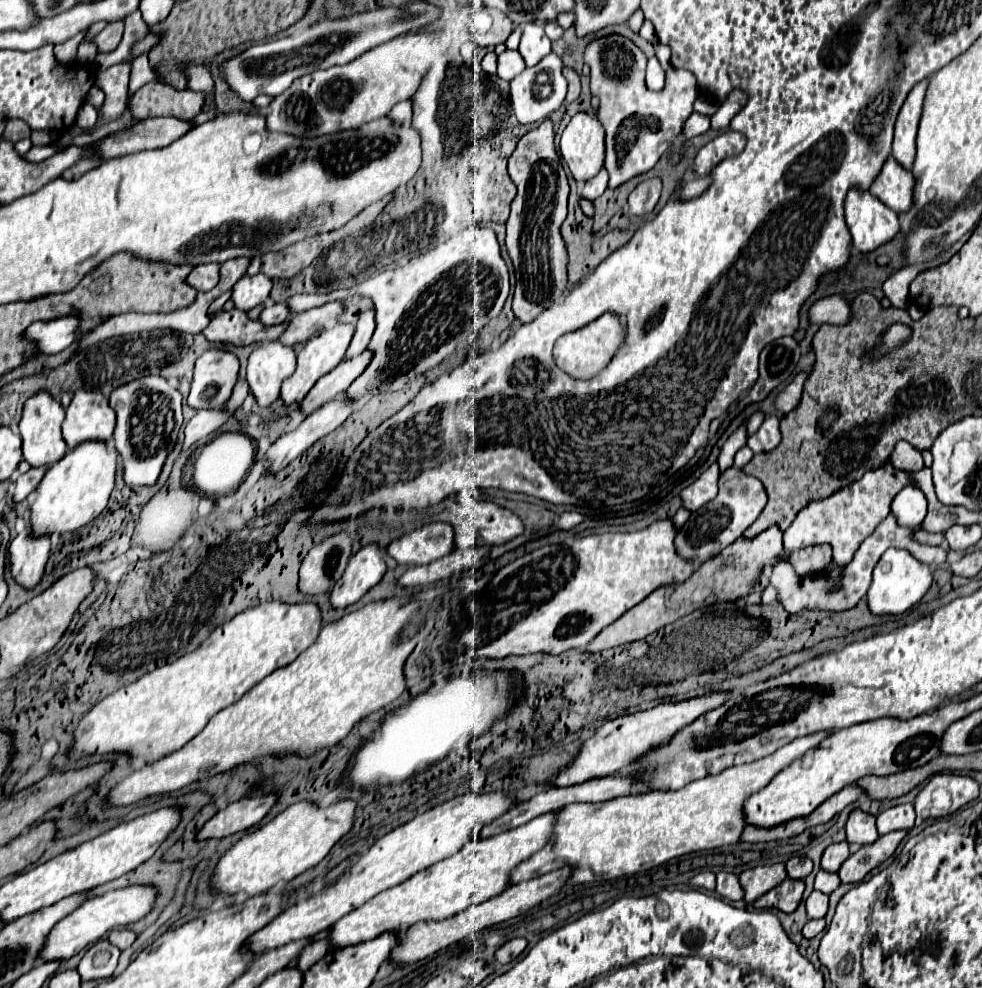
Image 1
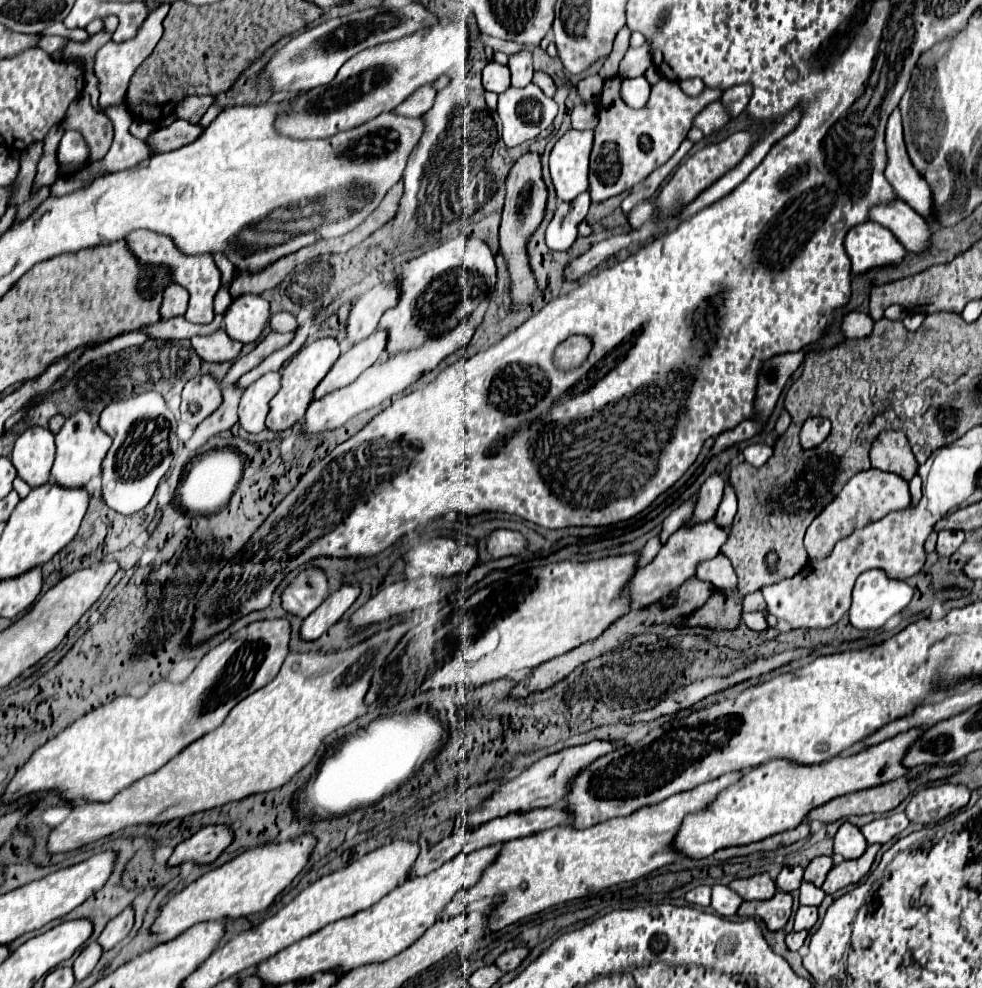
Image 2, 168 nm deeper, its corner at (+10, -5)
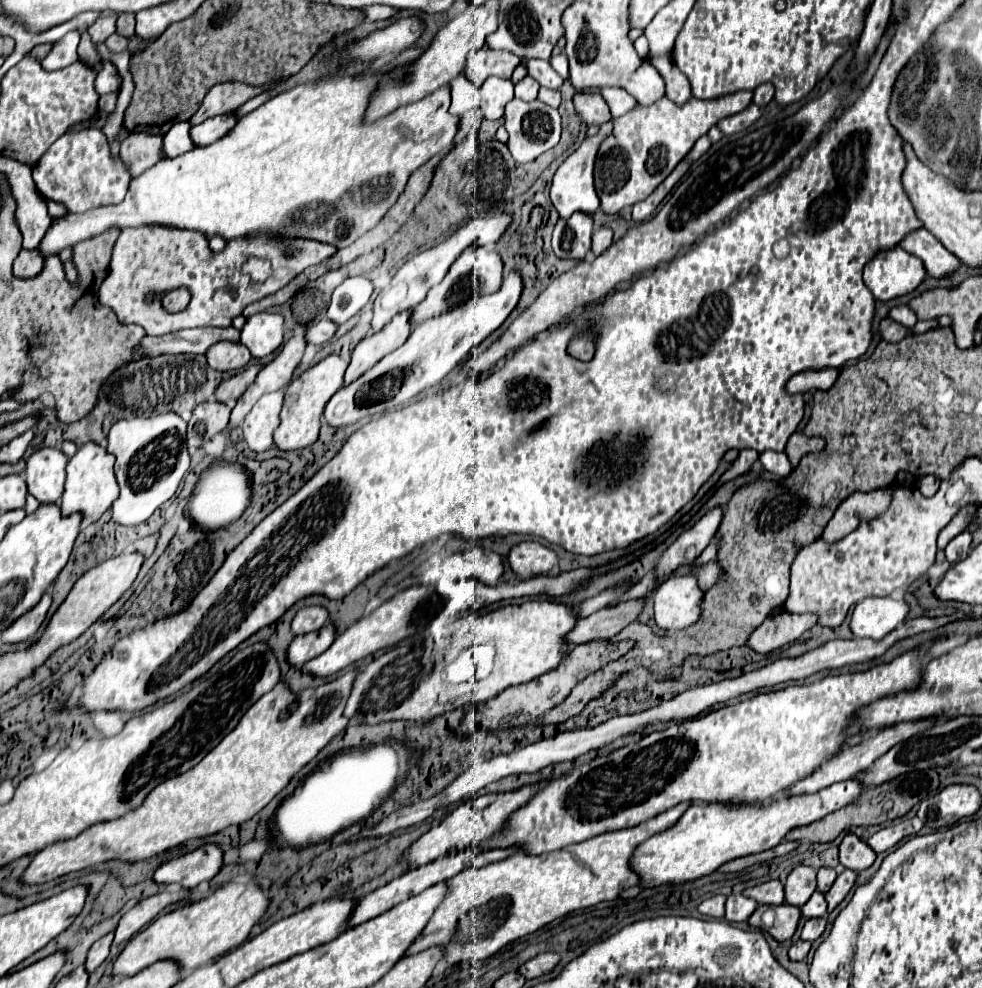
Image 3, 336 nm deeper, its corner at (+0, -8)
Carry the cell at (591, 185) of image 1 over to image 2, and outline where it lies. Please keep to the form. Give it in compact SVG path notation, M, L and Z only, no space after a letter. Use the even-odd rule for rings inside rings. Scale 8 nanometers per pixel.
M590 192L578 194L572 202L560 202L546 230L546 244L552 250L568 250L576 240L576 226L584 220L590 208Z

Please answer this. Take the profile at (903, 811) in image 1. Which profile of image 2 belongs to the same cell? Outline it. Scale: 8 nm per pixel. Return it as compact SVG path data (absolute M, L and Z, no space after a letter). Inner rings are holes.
M892 814L888 818L878 818L878 820L872 820L870 824L866 824L862 828L862 834L866 836L866 840L870 844L874 842L880 842L880 844L886 844L888 840L892 840L896 834L900 834L902 830L908 828L908 818L906 814Z

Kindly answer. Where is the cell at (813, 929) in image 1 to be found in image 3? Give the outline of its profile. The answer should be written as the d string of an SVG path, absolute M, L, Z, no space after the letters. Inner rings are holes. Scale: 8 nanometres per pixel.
M796 941L790 947L788 957L790 957L790 961L804 961L806 955L808 955L808 951L810 951L810 943L808 941Z

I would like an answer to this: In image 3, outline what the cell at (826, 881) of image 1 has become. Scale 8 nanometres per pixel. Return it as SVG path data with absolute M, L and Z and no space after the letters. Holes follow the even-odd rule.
M814 891L814 895L810 897L810 901L800 907L800 913L804 919L812 919L812 917L824 917L826 915L826 899L820 891Z

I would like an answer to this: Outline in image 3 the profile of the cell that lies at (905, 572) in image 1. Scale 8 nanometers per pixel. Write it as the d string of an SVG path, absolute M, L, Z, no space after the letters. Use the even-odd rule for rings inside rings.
M870 597L856 605L850 619L850 631L854 637L882 639L896 629L906 615L908 605L904 601L892 597Z

